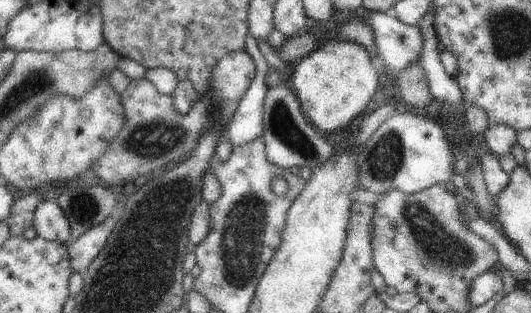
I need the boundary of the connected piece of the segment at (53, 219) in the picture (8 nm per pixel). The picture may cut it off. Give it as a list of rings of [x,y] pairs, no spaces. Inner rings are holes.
[[[43,200],[35,212],[33,212],[33,223],[37,235],[45,240],[67,243],[71,230],[61,206],[51,200]]]

